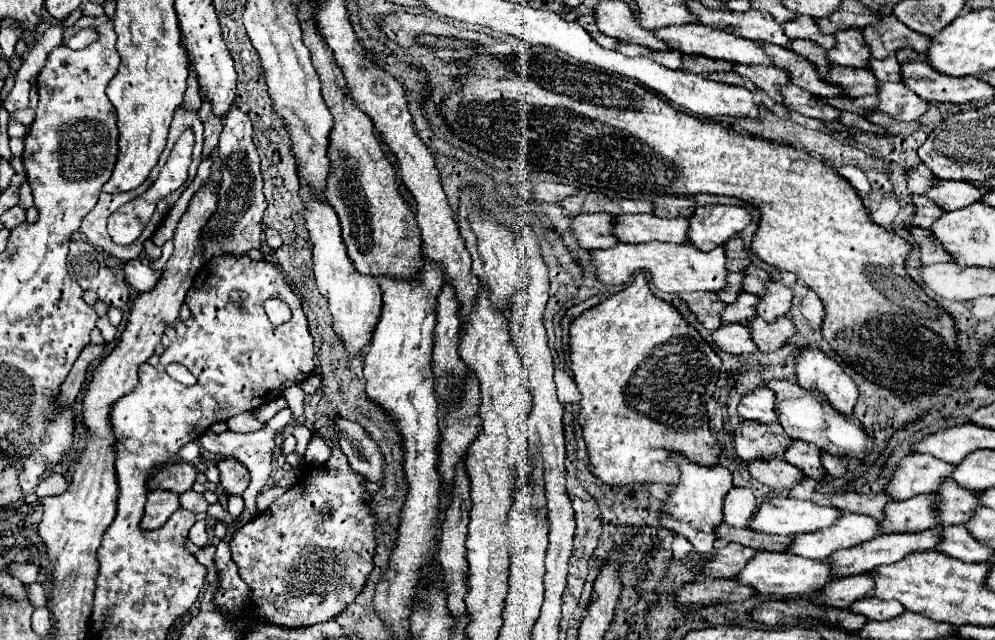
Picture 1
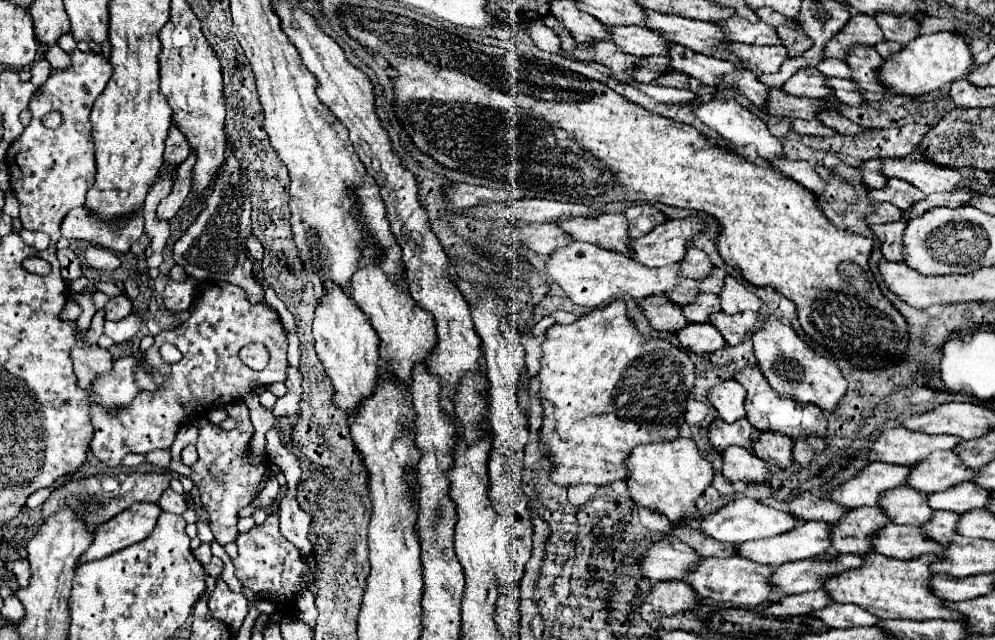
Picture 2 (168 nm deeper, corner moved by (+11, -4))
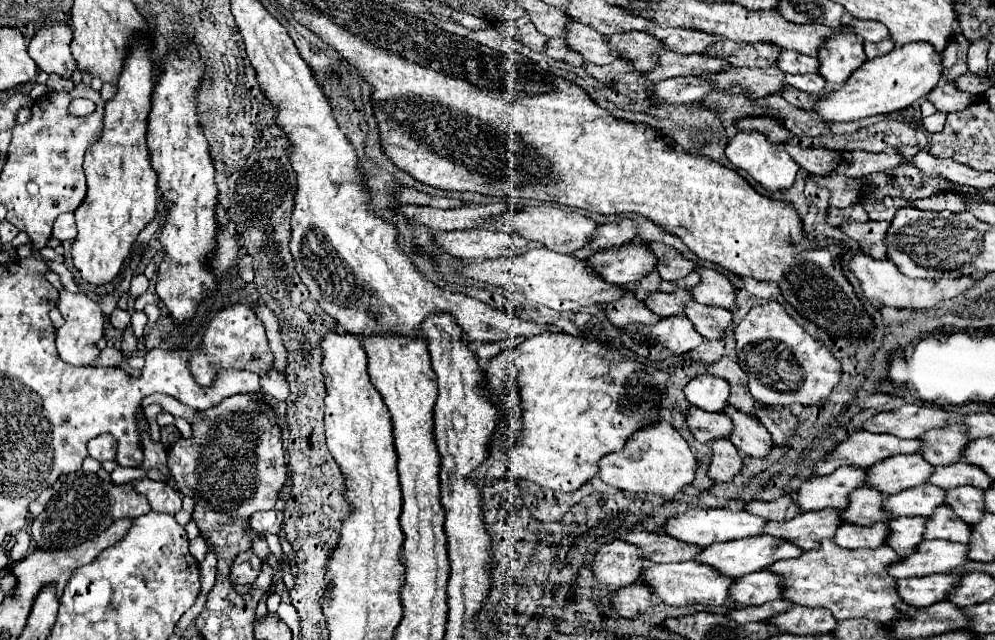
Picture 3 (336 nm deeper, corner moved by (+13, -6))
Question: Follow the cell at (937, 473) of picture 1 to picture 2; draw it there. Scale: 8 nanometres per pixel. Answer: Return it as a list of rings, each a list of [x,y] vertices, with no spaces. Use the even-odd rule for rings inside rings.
[[[874,461],[866,465],[858,475],[850,477],[846,483],[834,487],[830,491],[830,499],[848,509],[864,507],[864,505],[874,507],[878,503],[880,493],[904,485],[906,475],[908,475],[908,467]]]

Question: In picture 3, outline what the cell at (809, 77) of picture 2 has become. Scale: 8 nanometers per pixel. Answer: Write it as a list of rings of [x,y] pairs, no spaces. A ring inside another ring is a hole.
[[[732,67],[728,71],[708,75],[706,79],[712,81],[718,91],[724,91],[734,83],[746,85],[748,95],[752,99],[760,99],[760,97],[780,93],[780,89],[784,89],[784,75],[786,73],[778,67],[764,67],[764,69],[736,69],[736,67]]]

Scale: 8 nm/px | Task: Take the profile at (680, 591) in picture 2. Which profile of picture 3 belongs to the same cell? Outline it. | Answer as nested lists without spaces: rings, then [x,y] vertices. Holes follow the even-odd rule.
[[[642,581],[618,589],[612,597],[612,607],[616,609],[616,613],[620,613],[622,617],[628,617],[628,619],[636,617],[650,605],[652,605],[652,591],[650,591],[650,585],[646,585]]]

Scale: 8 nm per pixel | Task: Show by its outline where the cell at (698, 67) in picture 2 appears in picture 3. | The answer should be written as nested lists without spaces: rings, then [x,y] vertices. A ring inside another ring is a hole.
[[[642,31],[610,35],[610,43],[622,53],[622,57],[638,61],[638,65],[634,65],[638,71],[654,69],[658,65],[658,57],[666,51],[664,43],[658,37],[652,37]]]

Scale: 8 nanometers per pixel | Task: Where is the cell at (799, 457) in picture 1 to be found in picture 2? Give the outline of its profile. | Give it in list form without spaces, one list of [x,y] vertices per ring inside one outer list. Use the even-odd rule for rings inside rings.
[[[760,431],[752,445],[752,453],[770,465],[792,465],[792,443],[788,443],[786,435],[774,435],[774,431]]]

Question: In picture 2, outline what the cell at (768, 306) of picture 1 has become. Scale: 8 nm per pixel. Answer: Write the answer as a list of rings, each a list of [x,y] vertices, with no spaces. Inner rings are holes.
[[[726,275],[724,279],[724,287],[720,293],[720,307],[726,313],[738,313],[738,311],[758,311],[762,307],[762,301],[748,291],[748,287],[744,283],[738,283],[734,277]]]

